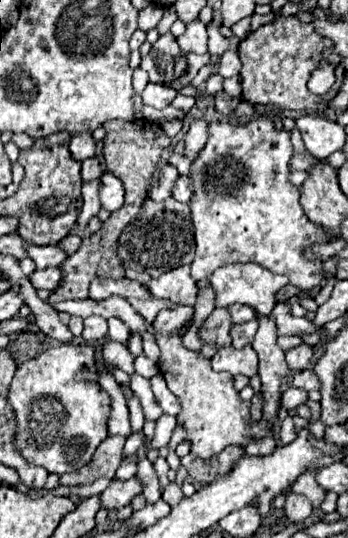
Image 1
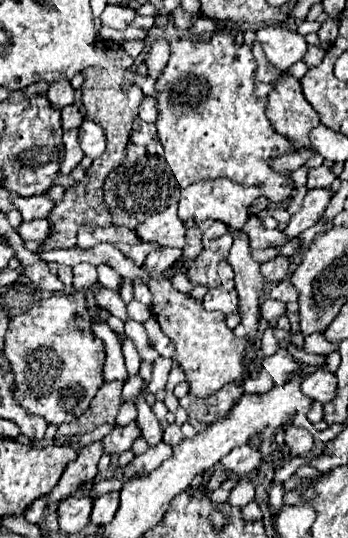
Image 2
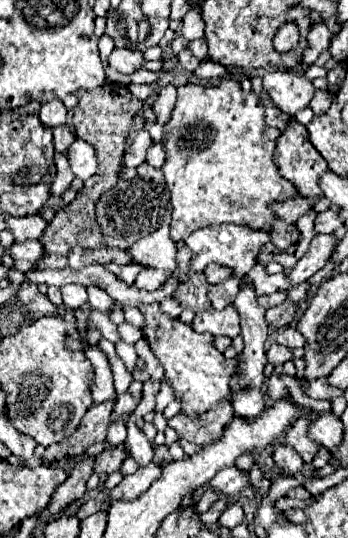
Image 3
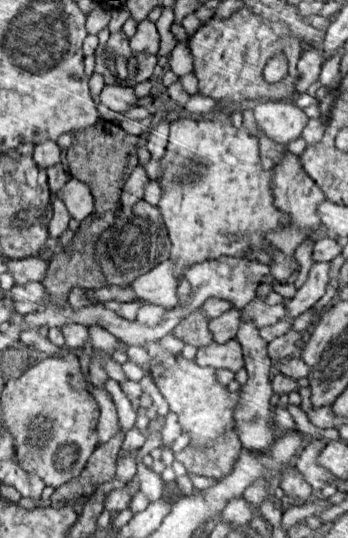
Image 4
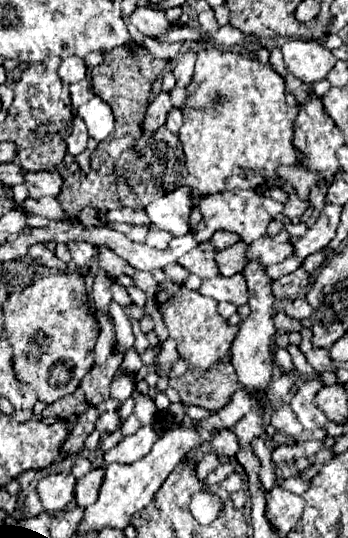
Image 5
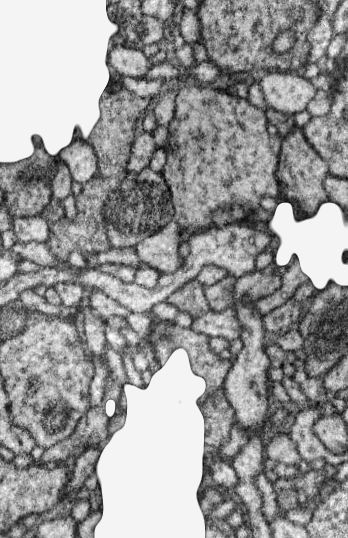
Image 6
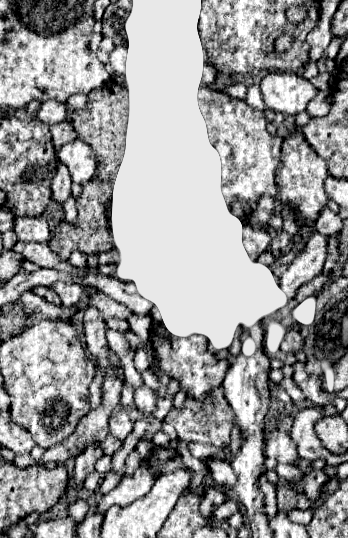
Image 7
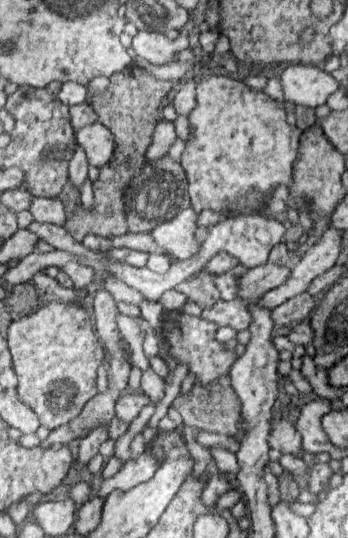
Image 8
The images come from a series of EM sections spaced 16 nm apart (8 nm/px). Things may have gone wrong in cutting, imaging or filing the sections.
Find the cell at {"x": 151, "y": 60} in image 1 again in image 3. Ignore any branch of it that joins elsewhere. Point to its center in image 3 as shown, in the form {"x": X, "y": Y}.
{"x": 133, "y": 31}

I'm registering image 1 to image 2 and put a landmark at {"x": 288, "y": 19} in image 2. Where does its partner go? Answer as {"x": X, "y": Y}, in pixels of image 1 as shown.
{"x": 328, "y": 109}

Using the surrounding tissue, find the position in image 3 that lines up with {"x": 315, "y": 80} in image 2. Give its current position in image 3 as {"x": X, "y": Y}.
{"x": 322, "y": 125}

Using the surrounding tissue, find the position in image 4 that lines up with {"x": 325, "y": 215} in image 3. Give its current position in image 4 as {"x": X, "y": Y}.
{"x": 323, "y": 243}

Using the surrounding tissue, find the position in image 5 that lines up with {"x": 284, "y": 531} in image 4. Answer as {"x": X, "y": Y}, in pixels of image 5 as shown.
{"x": 272, "y": 469}

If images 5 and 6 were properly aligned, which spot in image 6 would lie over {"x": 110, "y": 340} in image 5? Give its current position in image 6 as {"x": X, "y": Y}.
{"x": 105, "y": 381}

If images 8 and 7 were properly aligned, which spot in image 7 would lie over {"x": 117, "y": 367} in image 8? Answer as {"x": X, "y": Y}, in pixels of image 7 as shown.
{"x": 109, "y": 383}

